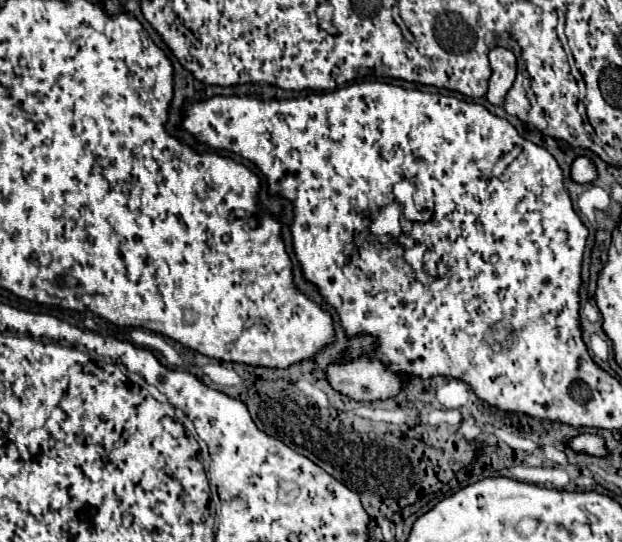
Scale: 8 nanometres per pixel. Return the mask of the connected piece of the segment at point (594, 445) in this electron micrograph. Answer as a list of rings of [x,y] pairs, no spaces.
[[[578,435],[570,441],[570,447],[578,453],[590,453],[590,455],[606,455],[606,447],[604,441],[598,435]]]

